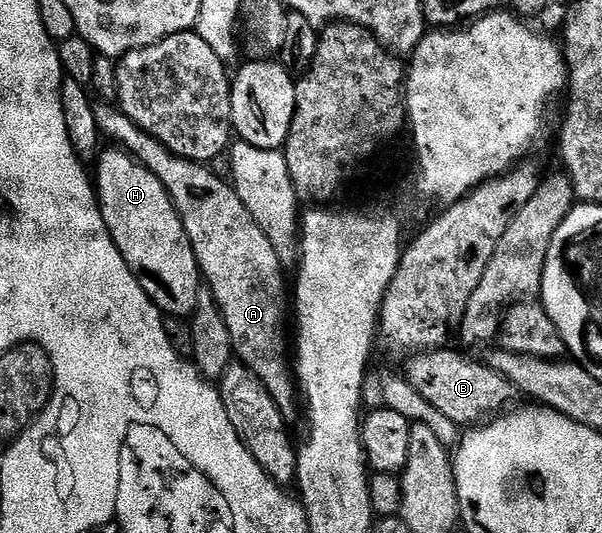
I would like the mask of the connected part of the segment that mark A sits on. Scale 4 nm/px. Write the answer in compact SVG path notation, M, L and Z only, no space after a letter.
M99 103L95 106L95 114L97 115L97 127L99 128L100 134L104 138L107 137L108 142L114 143L118 148L125 150L126 153L130 153L131 156L137 158L145 168L149 171L153 171L157 175L157 179L161 181L165 187L165 191L169 193L175 204L175 209L179 212L179 218L181 223L185 227L185 235L189 235L189 243L193 247L195 252L195 258L199 264L199 272L202 280L205 282L206 288L210 289L213 299L217 303L217 307L221 311L221 315L225 319L225 327L229 327L229 339L231 340L231 347L234 356L238 358L244 365L248 365L258 377L261 379L261 383L265 383L265 387L269 391L269 395L273 395L273 399L277 403L277 407L283 412L284 417L291 419L294 418L295 413L295 397L297 401L297 382L293 376L292 366L289 364L289 337L283 334L283 316L288 316L289 313L289 289L283 286L283 273L285 273L285 267L277 259L277 251L273 251L273 243L269 243L269 239L265 239L265 231L261 231L261 227L257 227L257 223L253 223L253 215L249 215L249 211L245 207L245 203L241 203L241 199L235 194L234 188L226 180L222 181L215 173L210 173L206 164L199 164L197 162L190 161L189 159L179 158L177 155L170 153L157 139L151 137L144 130L141 129L133 121L133 119L126 116L122 109L116 107L111 103Z

